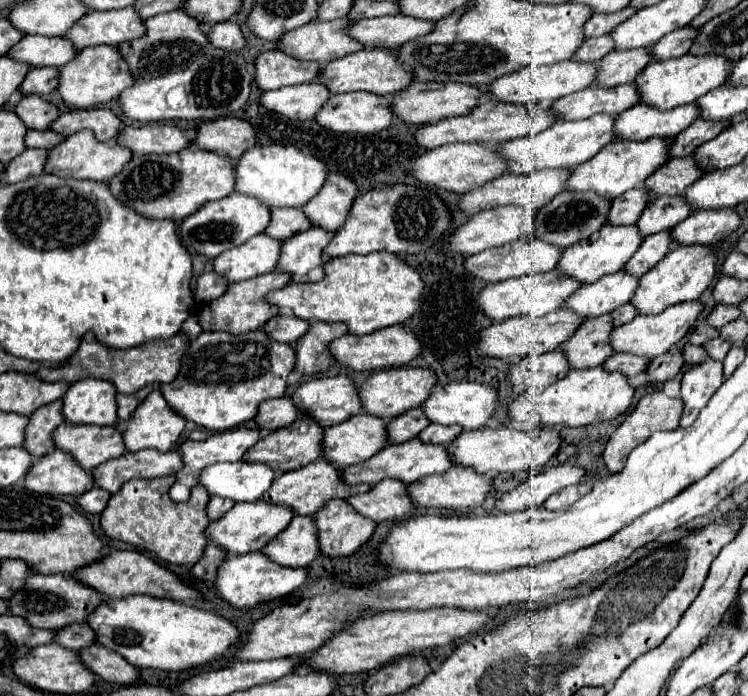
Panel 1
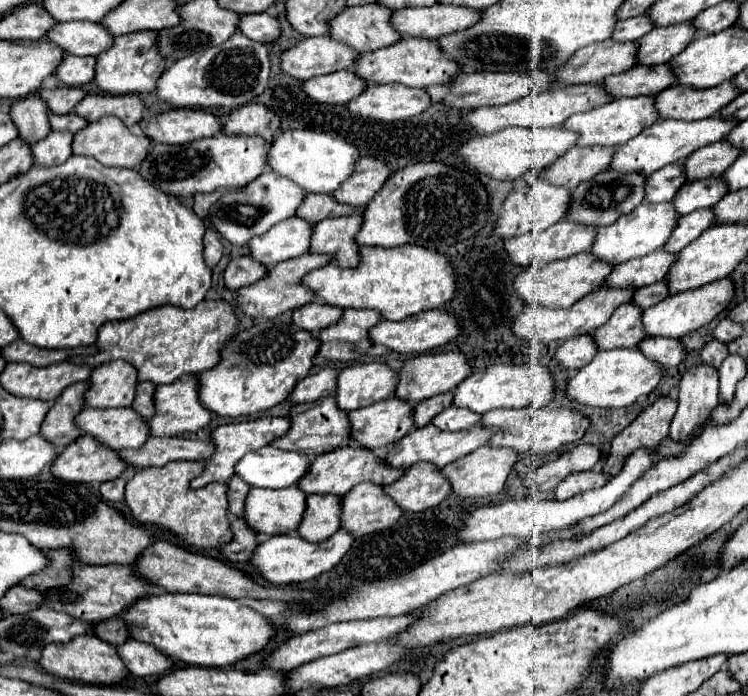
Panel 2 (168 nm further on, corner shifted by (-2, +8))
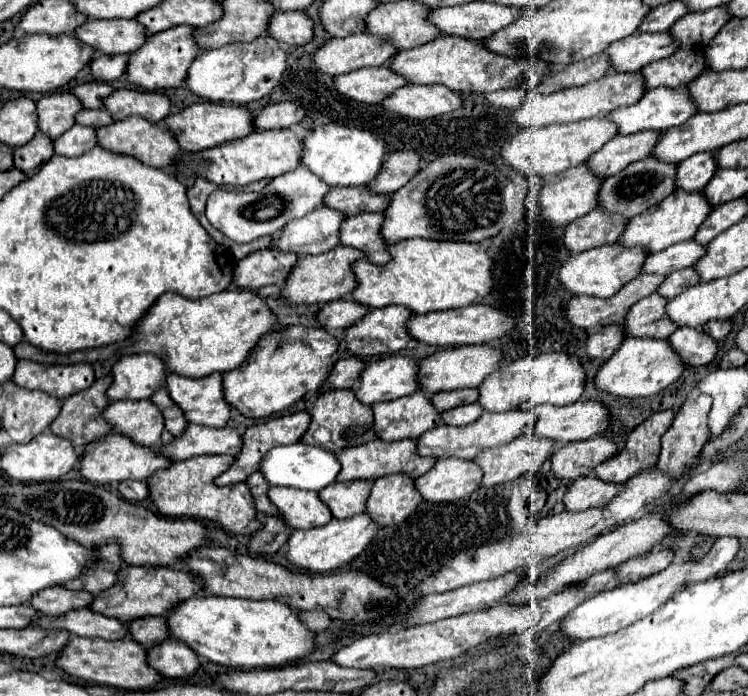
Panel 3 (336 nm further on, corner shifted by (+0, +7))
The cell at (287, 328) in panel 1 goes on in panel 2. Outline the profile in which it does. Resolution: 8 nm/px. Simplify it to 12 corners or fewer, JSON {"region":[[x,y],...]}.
{"region":[[327,303],[293,311],[297,327],[319,333],[341,319],[343,311]]}

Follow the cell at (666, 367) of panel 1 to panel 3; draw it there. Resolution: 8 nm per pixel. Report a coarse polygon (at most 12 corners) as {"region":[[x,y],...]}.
{"region":[[713,320],[703,326],[713,340],[731,332],[729,320]]}

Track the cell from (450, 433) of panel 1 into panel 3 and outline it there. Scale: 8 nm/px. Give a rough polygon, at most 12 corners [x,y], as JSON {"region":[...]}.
{"region":[[477,402],[441,414],[443,424],[465,426],[481,416]]}

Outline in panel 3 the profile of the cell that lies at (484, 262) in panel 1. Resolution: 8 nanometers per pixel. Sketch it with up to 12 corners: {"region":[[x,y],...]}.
{"region":[[593,210],[565,226],[563,246],[579,254],[615,244],[617,216]]}

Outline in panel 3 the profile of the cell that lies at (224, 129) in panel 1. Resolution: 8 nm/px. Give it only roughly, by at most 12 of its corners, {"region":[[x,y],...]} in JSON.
{"region":[[293,102],[267,104],[257,130],[281,130],[301,122],[305,110]]}

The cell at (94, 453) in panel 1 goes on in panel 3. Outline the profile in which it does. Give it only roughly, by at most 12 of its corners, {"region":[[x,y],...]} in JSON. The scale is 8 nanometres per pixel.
{"region":[[149,400],[113,402],[101,414],[139,446],[157,448],[163,416]]}

